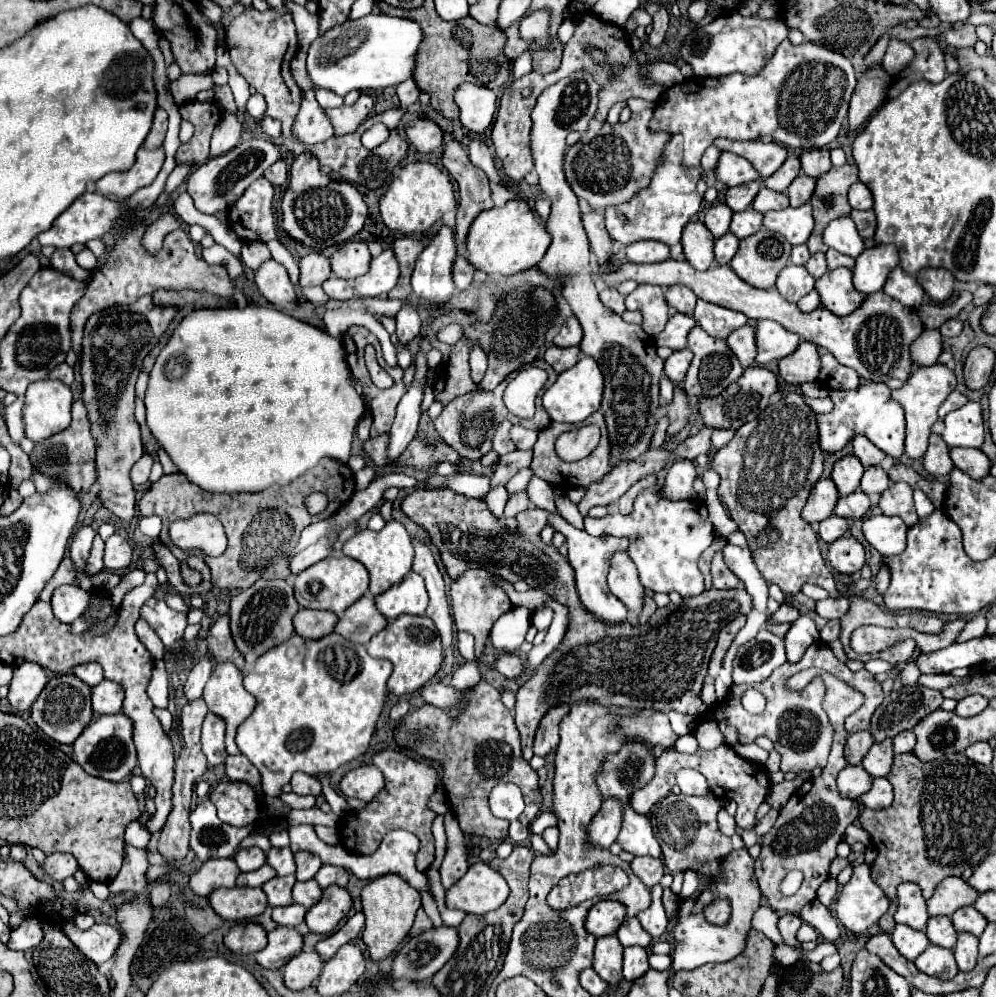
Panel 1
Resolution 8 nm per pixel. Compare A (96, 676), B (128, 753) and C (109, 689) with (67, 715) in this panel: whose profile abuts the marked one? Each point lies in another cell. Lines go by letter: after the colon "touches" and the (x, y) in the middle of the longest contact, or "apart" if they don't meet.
A: touches (81, 679)
B: touches (83, 730)
C: touches (91, 703)

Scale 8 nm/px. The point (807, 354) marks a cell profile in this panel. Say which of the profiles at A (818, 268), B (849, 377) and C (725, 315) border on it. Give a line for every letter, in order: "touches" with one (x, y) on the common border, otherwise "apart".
A: apart
B: touches (820, 363)
C: apart

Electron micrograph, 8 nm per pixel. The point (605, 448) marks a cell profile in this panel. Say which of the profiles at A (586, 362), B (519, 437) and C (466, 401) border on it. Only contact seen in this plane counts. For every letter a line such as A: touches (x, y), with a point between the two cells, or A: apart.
A: touches (592, 414)
B: touches (535, 441)
C: touches (545, 427)

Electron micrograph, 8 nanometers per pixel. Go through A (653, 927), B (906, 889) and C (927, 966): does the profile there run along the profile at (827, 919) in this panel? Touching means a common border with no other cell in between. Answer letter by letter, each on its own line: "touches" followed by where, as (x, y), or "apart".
A: apart
B: apart
C: apart

